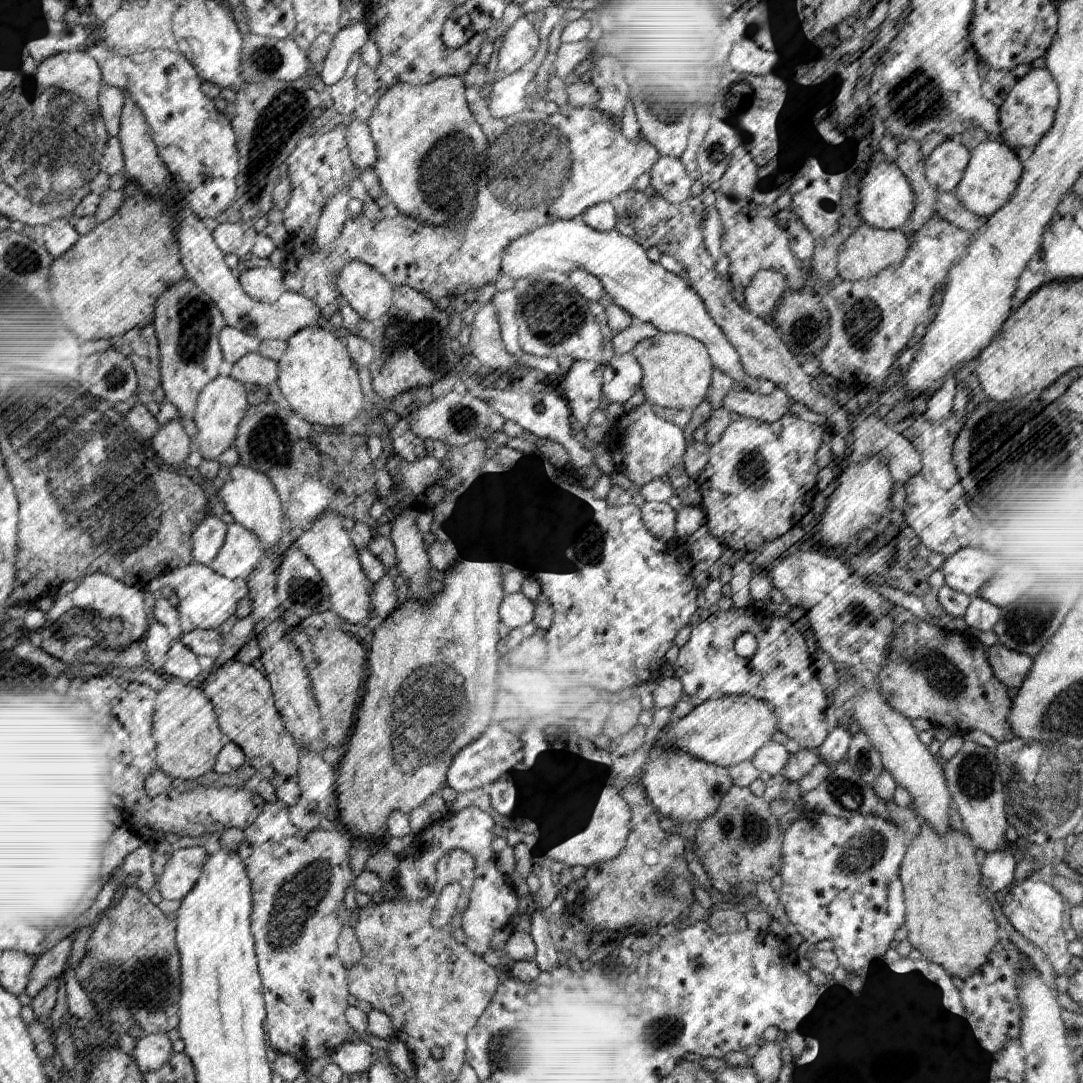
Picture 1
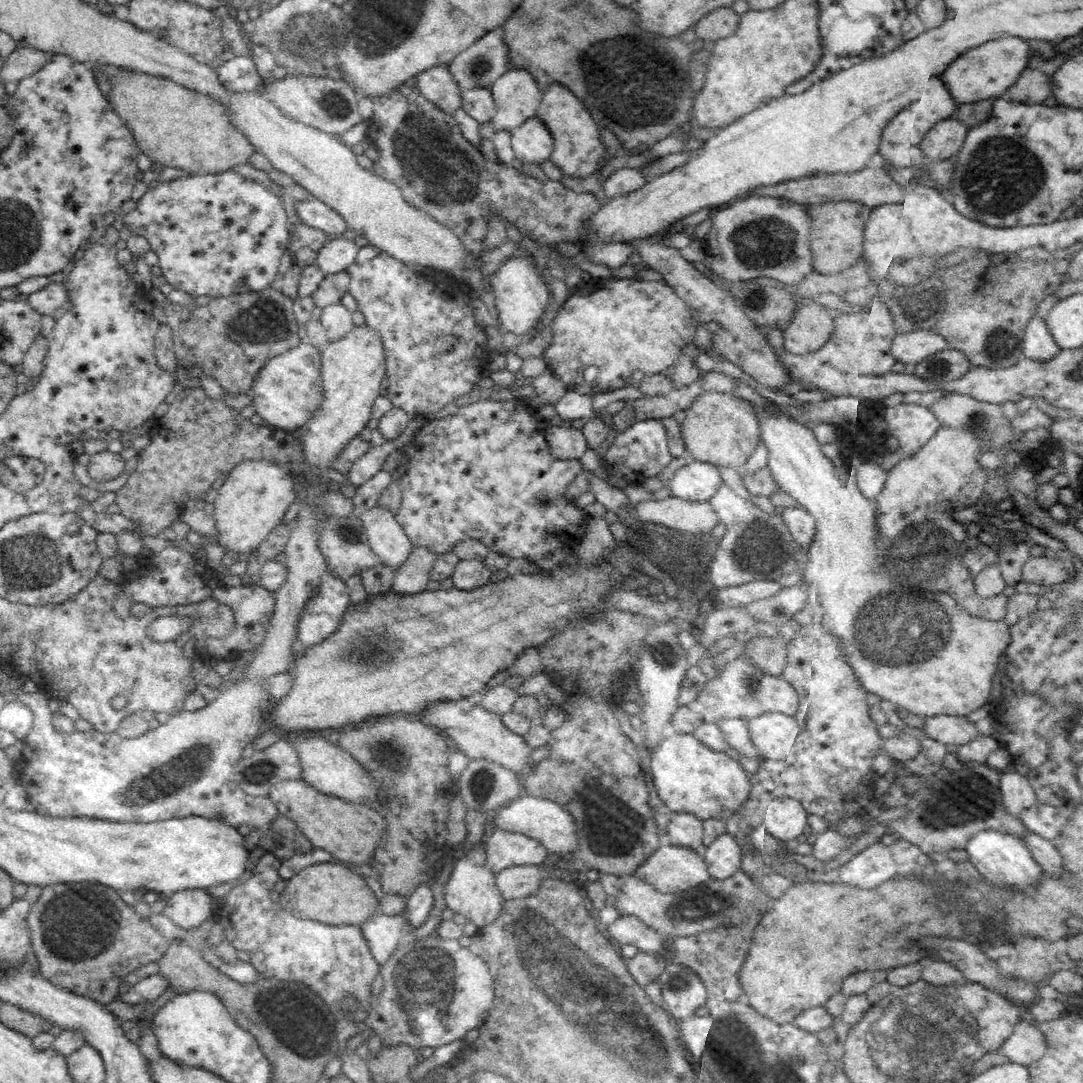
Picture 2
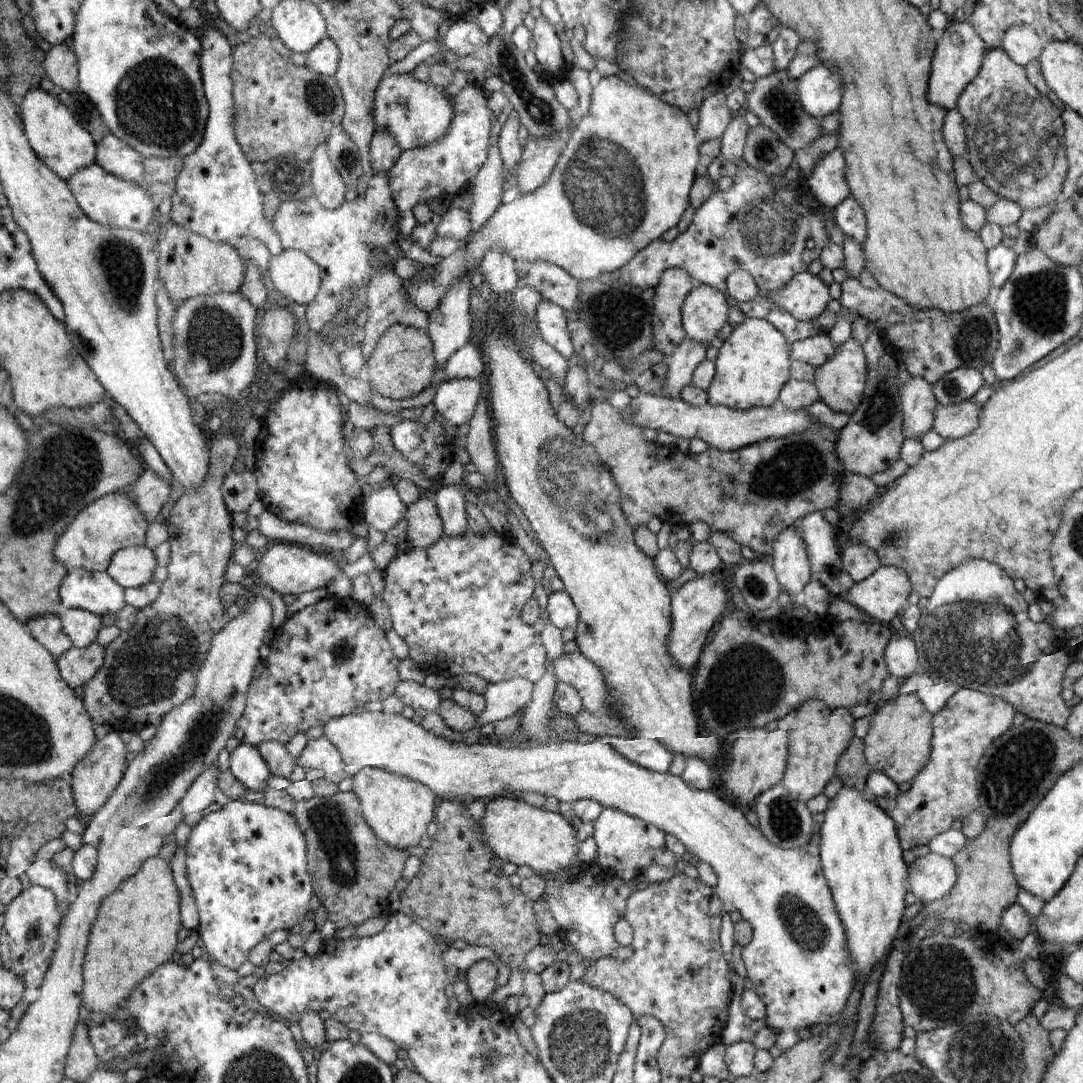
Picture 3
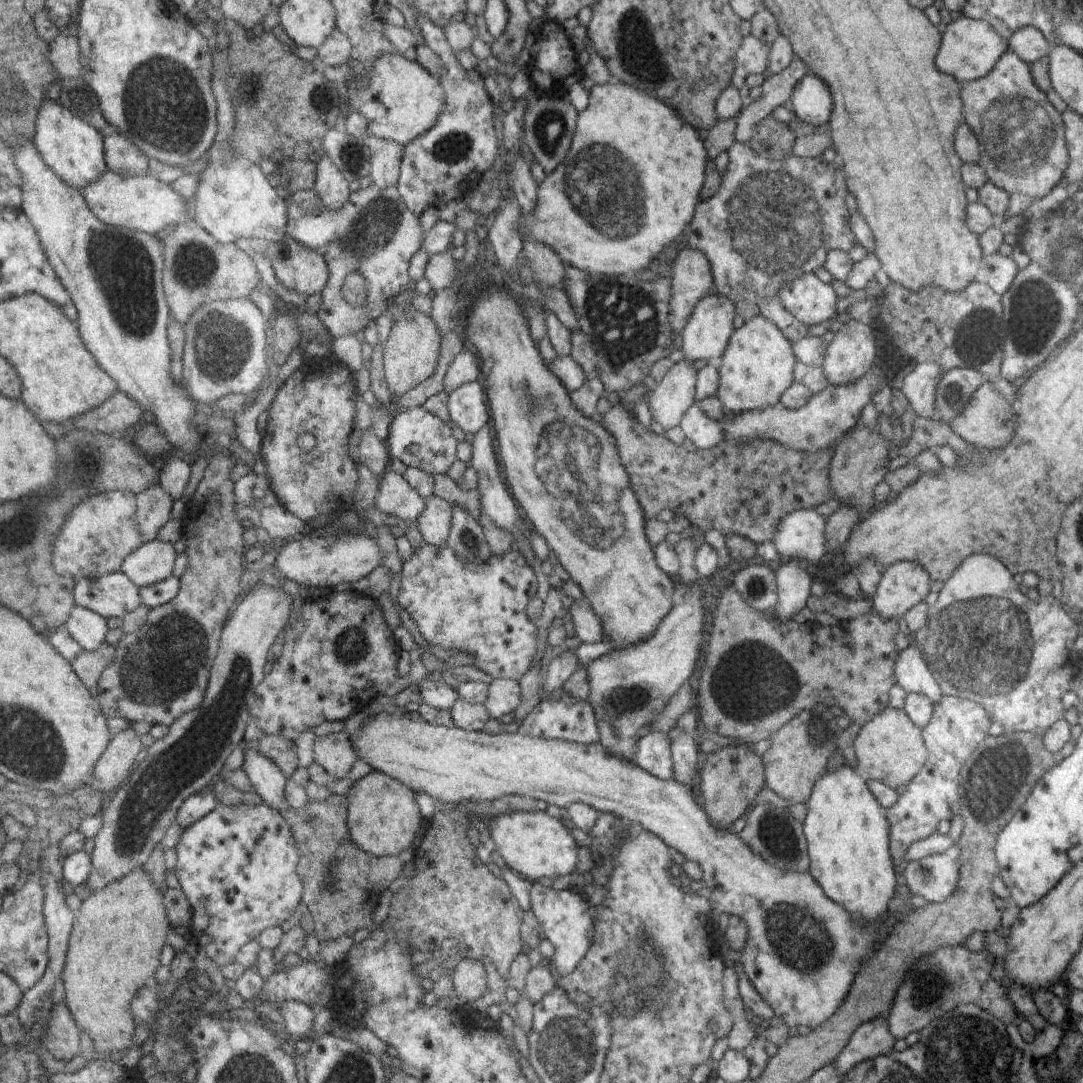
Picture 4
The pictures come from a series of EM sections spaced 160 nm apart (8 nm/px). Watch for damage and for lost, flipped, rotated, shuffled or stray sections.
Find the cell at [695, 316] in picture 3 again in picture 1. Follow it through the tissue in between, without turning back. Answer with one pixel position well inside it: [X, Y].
[366, 293]

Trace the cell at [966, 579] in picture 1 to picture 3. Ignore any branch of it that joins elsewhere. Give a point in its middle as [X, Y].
[134, 568]

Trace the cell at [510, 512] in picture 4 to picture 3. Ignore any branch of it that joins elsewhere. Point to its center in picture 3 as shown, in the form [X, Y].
[479, 445]

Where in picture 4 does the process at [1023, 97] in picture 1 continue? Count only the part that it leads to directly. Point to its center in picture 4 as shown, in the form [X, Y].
[74, 151]

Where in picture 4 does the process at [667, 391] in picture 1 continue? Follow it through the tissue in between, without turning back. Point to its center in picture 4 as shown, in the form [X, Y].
[413, 348]

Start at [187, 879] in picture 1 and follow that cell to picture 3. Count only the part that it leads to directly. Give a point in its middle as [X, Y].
[934, 877]

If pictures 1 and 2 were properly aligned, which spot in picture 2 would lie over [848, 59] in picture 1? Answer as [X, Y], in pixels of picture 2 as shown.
[1040, 245]

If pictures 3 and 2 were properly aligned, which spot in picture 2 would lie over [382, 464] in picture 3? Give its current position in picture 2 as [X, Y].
[625, 406]

